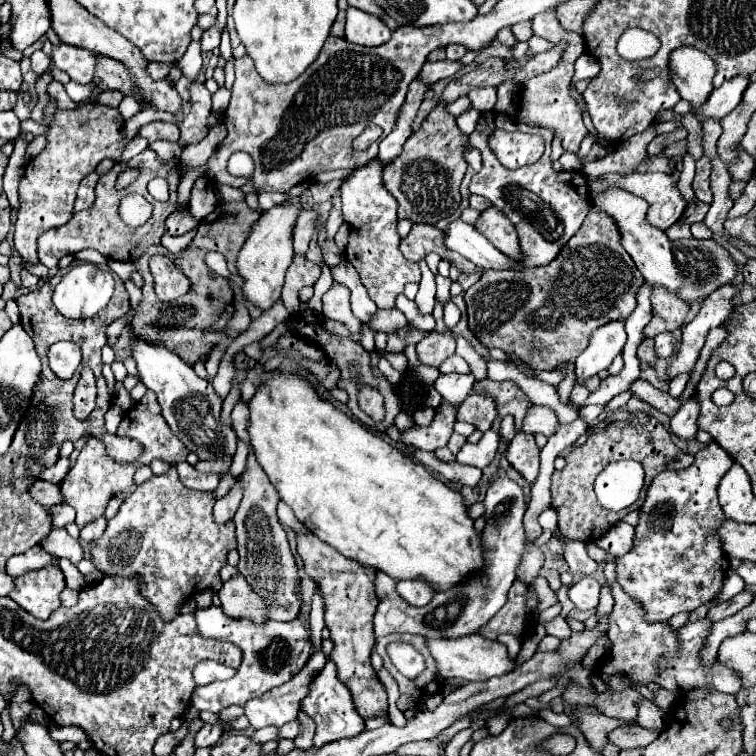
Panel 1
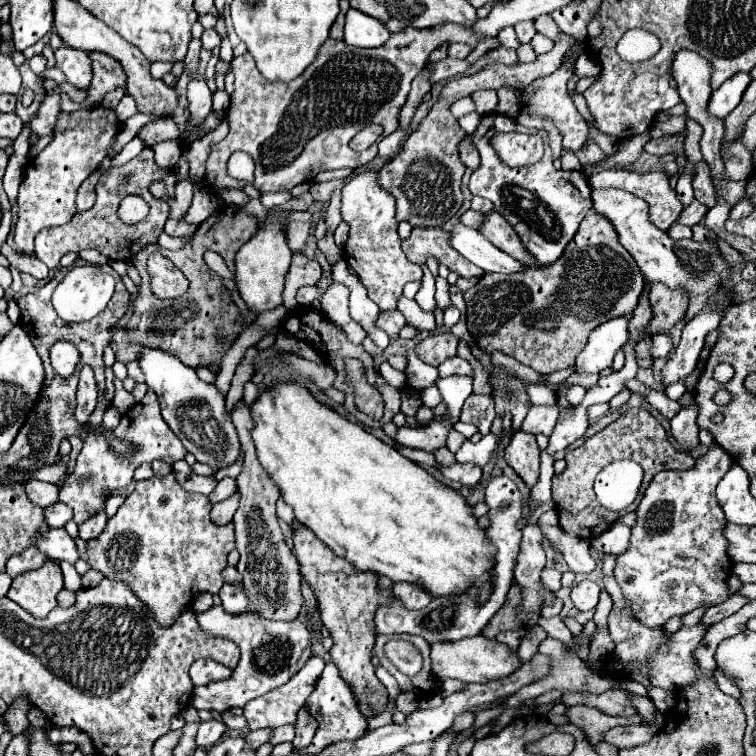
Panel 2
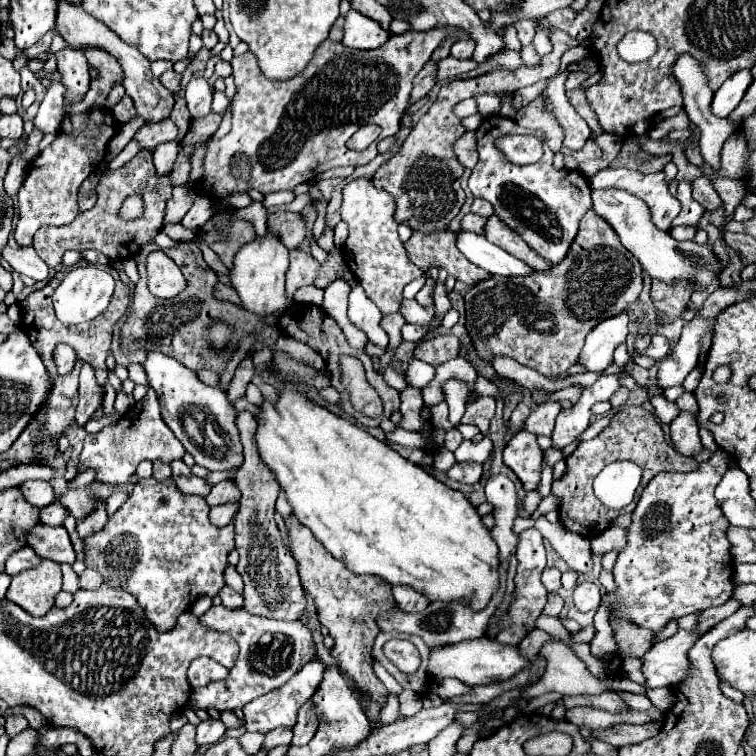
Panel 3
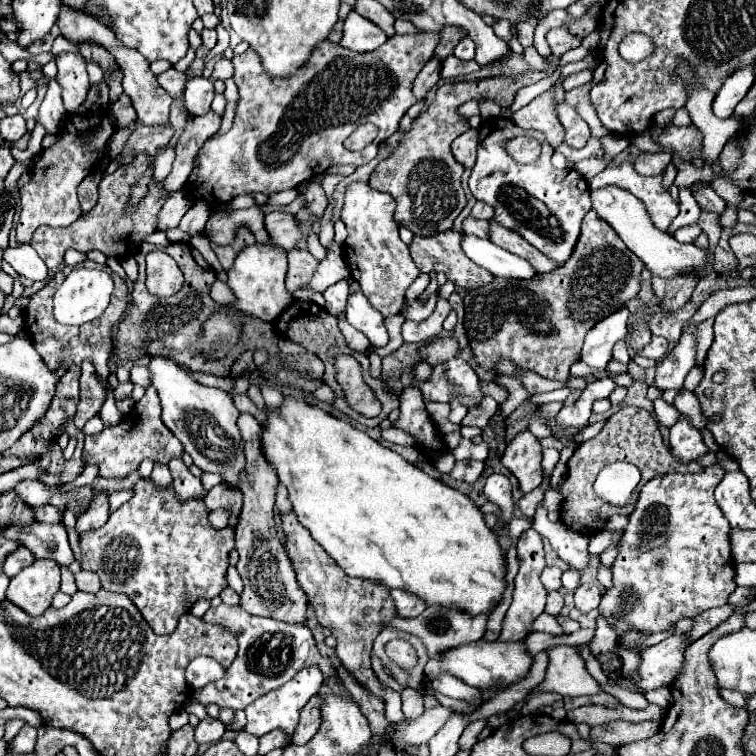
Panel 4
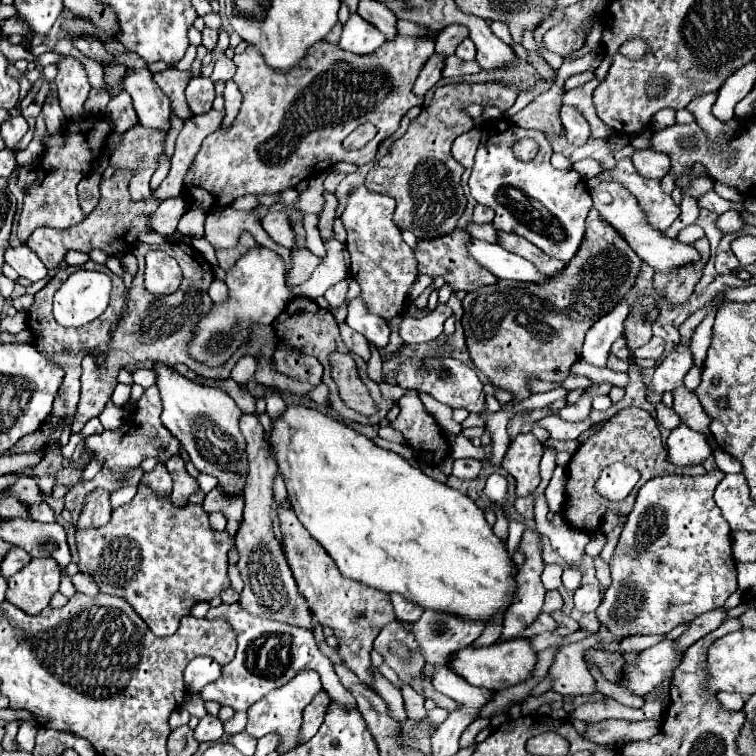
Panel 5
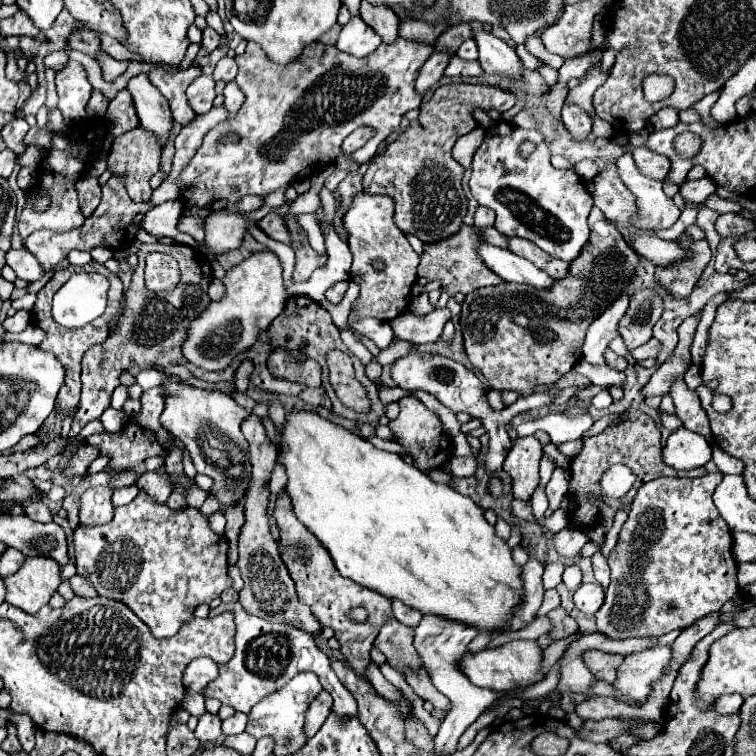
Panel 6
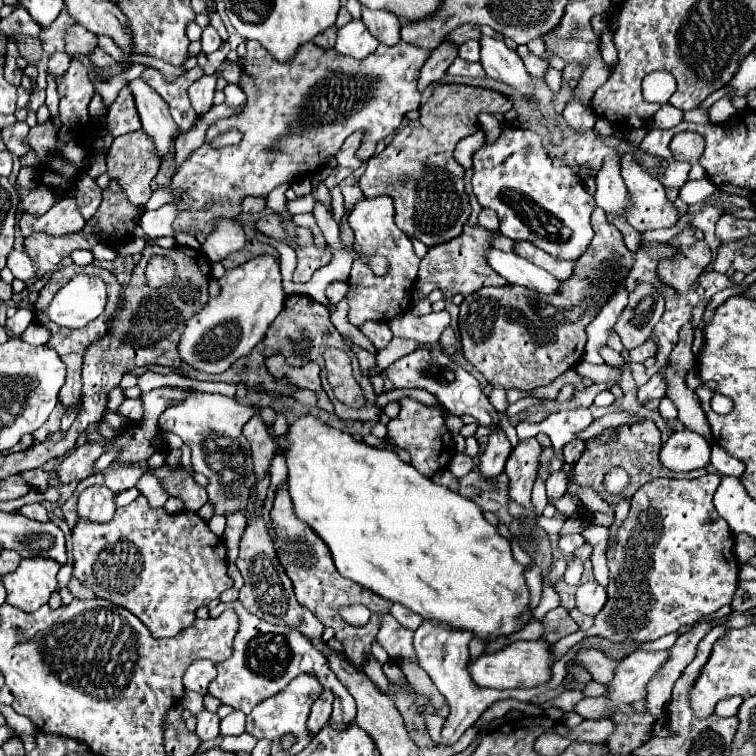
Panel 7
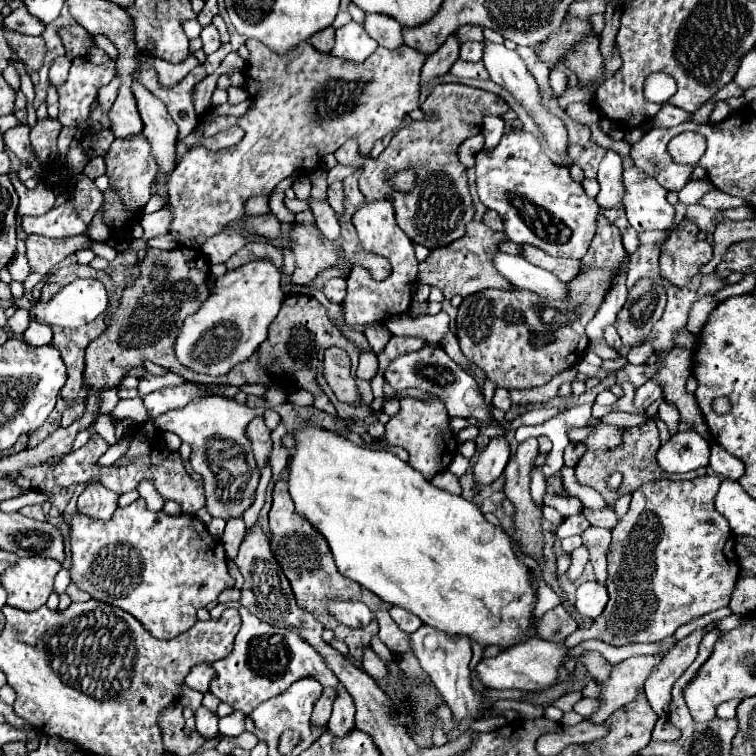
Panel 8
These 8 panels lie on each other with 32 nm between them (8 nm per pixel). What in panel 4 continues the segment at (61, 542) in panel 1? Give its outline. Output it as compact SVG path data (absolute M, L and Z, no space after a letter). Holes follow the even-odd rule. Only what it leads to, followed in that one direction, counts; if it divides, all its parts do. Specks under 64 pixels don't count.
M34 522L32 526L12 526L4 532L4 536L32 550L36 558L50 558L60 566L70 566L74 562L68 534L62 524Z

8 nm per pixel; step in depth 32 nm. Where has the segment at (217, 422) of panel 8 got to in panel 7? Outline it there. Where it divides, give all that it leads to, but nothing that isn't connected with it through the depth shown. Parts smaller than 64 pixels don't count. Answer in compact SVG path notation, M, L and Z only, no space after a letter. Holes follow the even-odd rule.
M184 390L184 400L170 404L158 422L162 430L178 434L184 444L190 446L194 472L200 472L210 480L206 492L210 502L216 504L214 514L226 516L230 512L246 508L250 490L256 480L252 470L250 444L242 434L242 426L254 414L259 414L257 408L242 406L224 394Z

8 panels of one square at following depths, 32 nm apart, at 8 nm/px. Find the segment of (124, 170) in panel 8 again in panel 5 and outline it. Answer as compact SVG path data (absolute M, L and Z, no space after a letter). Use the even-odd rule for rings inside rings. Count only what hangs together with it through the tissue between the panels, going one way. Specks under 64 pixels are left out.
M136 124L132 130L124 134L122 144L110 158L114 168L130 168L136 170L130 182L132 200L146 200L150 196L150 178L156 170L158 156L164 152L164 144L170 132L156 132L152 128L144 128Z

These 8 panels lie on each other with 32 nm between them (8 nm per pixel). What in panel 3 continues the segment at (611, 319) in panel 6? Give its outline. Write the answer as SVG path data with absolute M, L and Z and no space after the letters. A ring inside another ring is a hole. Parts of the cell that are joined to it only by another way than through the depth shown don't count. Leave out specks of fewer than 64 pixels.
M628 314L612 316L598 324L586 338L586 344L578 356L578 364L588 372L602 372L612 364L614 350L626 342L628 336Z

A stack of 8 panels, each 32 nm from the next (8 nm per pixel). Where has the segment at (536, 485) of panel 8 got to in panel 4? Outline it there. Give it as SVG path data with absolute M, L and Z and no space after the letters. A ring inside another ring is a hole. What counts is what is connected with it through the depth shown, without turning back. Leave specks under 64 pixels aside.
M538 506L534 516L534 528L542 534L542 538L548 538L556 554L574 570L582 572L588 566L590 554L588 554L588 538L580 532L572 532L562 522L554 524L546 518L546 510Z

